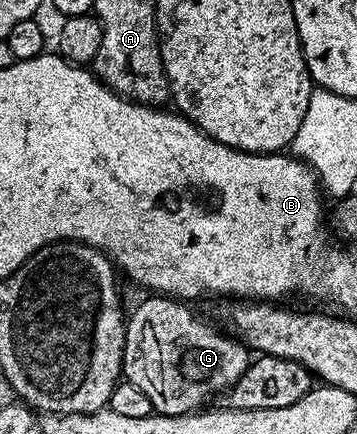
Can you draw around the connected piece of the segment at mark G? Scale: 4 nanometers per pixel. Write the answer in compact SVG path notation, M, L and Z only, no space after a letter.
M158 293L147 298L126 320L122 378L145 392L156 415L198 412L210 395L226 392L245 373L248 348L198 319L186 302Z

